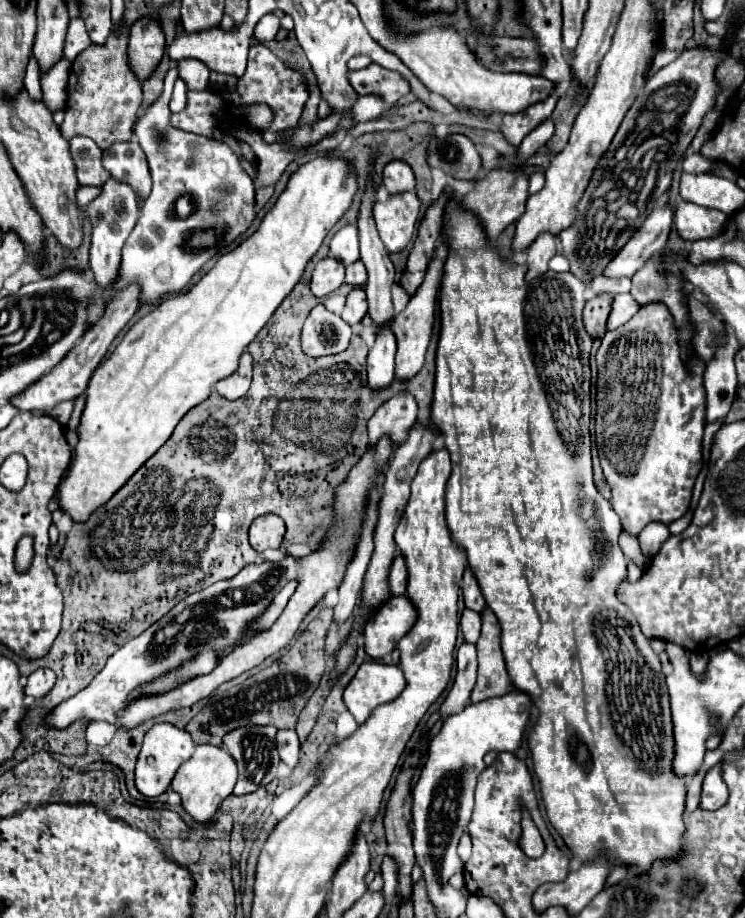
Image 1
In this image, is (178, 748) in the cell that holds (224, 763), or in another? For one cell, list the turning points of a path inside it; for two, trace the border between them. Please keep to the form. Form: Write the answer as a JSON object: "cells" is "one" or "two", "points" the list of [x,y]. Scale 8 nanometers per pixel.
{"cells":"two","points":[[171,787],[172,778],[176,775],[178,768],[194,754],[196,745]]}

